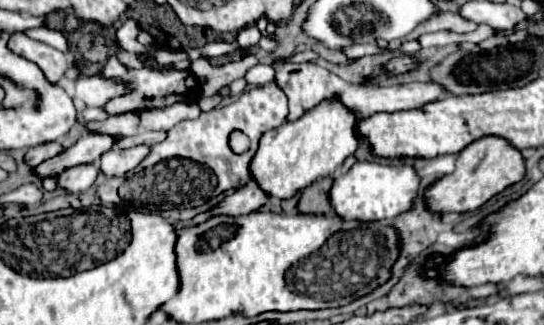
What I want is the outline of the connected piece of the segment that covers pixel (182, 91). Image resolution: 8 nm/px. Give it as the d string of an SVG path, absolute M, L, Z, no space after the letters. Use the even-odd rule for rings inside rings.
M110 55L106 65L100 71L100 77L104 79L112 79L124 85L130 85L132 91L112 97L106 105L104 111L108 115L120 115L120 113L128 113L128 111L144 111L144 109L162 109L174 103L194 103L200 95L200 83L196 79L196 75L192 75L190 71L182 71L176 69L174 65L160 65L158 61L154 61L148 55L138 55L138 61L142 63L140 69L132 69L126 67L124 63L120 63L118 55ZM168 69L168 71L166 71Z

